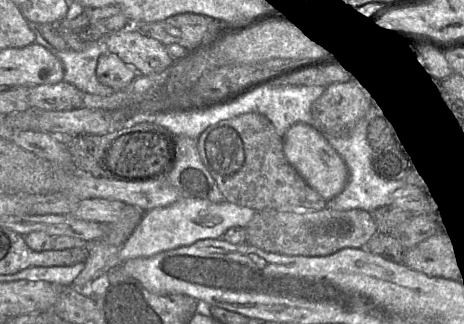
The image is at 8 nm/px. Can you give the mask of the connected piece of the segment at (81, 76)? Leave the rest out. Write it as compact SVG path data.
M28 21L31 30L35 33L36 40L35 43L42 45L47 50L56 55L59 60L62 62L64 67L64 78L63 81L72 84L78 88L83 93L88 93L91 95L98 95L101 97L106 97L112 95L114 91L112 88L102 85L96 76L96 67L99 61L99 58L104 55L106 52L105 38L102 40L94 41L88 44L88 47L81 52L74 51L72 49L67 49L63 51L56 50L51 46L47 40L44 38L40 31L40 27L37 23Z

